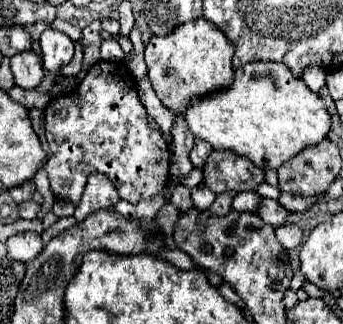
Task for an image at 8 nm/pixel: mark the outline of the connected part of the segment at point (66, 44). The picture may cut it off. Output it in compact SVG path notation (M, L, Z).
M47 28L41 34L39 44L43 50L43 66L49 72L53 72L55 76L59 76L59 68L63 64L71 62L71 58L73 58L73 40L59 30Z

